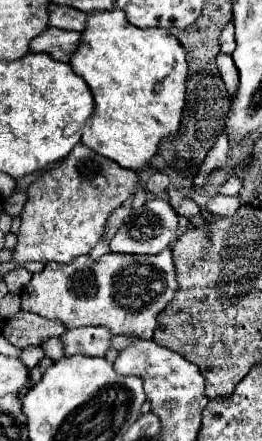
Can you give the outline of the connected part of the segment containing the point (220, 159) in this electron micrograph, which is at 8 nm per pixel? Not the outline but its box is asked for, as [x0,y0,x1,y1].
[194,130,230,188]

